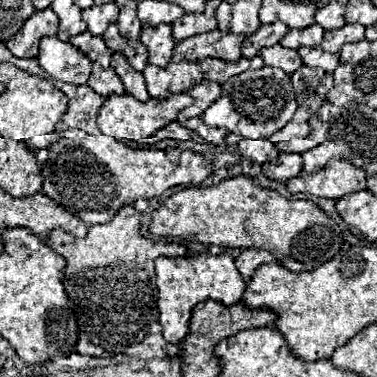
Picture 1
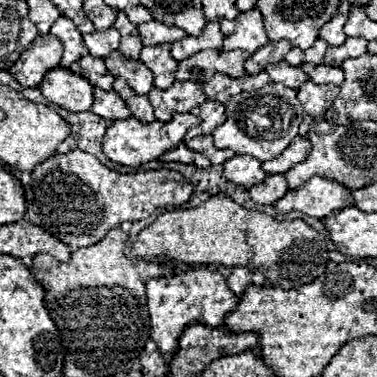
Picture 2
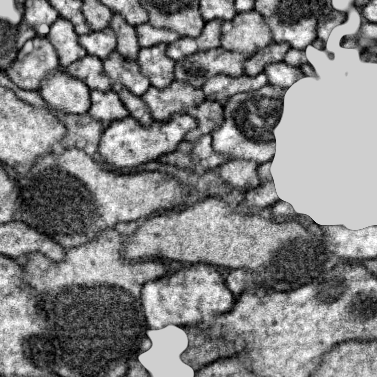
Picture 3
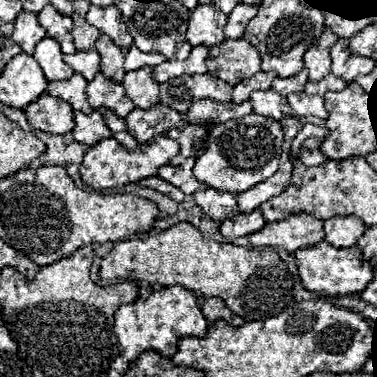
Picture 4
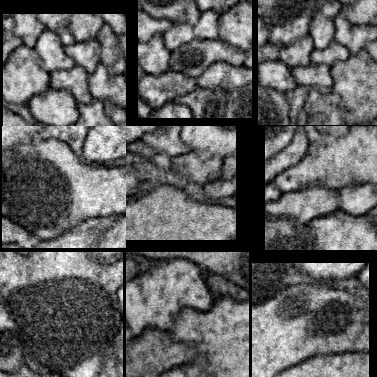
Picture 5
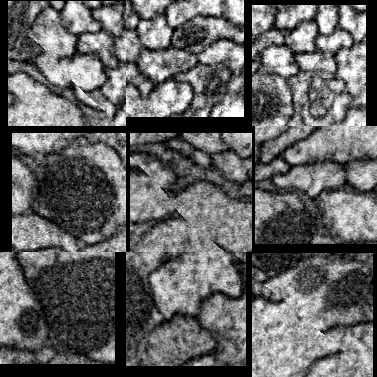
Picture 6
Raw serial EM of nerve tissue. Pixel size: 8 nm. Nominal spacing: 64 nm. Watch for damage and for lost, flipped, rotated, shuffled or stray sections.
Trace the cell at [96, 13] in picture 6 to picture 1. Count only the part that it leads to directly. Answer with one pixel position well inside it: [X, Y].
[98, 19]

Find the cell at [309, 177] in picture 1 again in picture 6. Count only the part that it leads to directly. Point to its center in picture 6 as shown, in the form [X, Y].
[325, 175]

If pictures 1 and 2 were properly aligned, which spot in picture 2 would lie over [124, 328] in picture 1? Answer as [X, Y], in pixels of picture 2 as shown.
[118, 351]

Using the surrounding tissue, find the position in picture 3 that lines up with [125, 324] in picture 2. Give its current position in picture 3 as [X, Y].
[123, 325]

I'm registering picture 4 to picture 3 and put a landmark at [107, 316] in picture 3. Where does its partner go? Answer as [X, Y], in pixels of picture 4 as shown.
[81, 336]

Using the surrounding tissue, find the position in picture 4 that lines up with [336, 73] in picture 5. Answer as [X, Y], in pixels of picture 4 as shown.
[330, 105]

